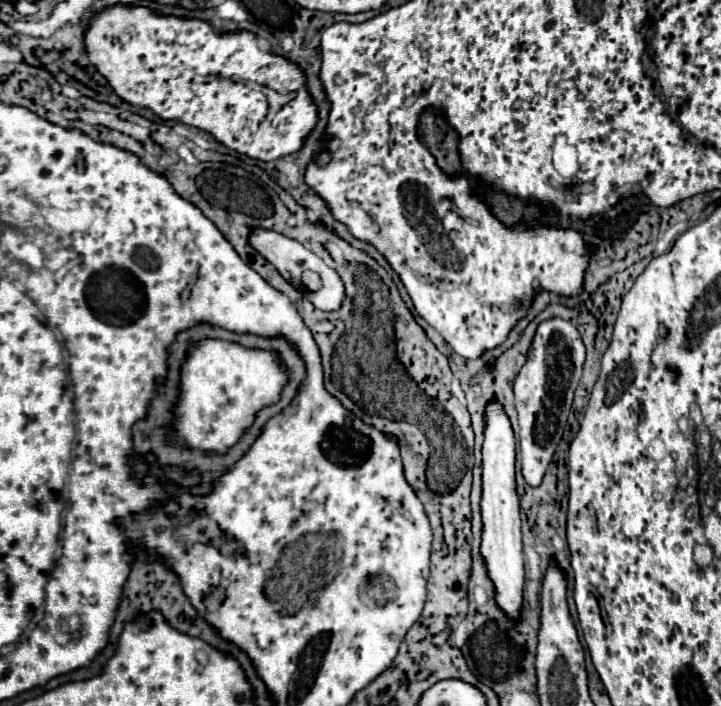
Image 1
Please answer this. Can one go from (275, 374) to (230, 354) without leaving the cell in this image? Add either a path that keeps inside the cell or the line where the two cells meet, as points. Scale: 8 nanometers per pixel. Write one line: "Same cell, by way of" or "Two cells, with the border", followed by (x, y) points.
Same cell, by way of (253, 359)

